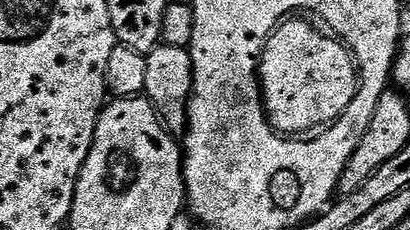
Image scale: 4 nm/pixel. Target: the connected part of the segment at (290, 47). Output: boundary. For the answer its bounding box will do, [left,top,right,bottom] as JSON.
[262,17,360,137]

